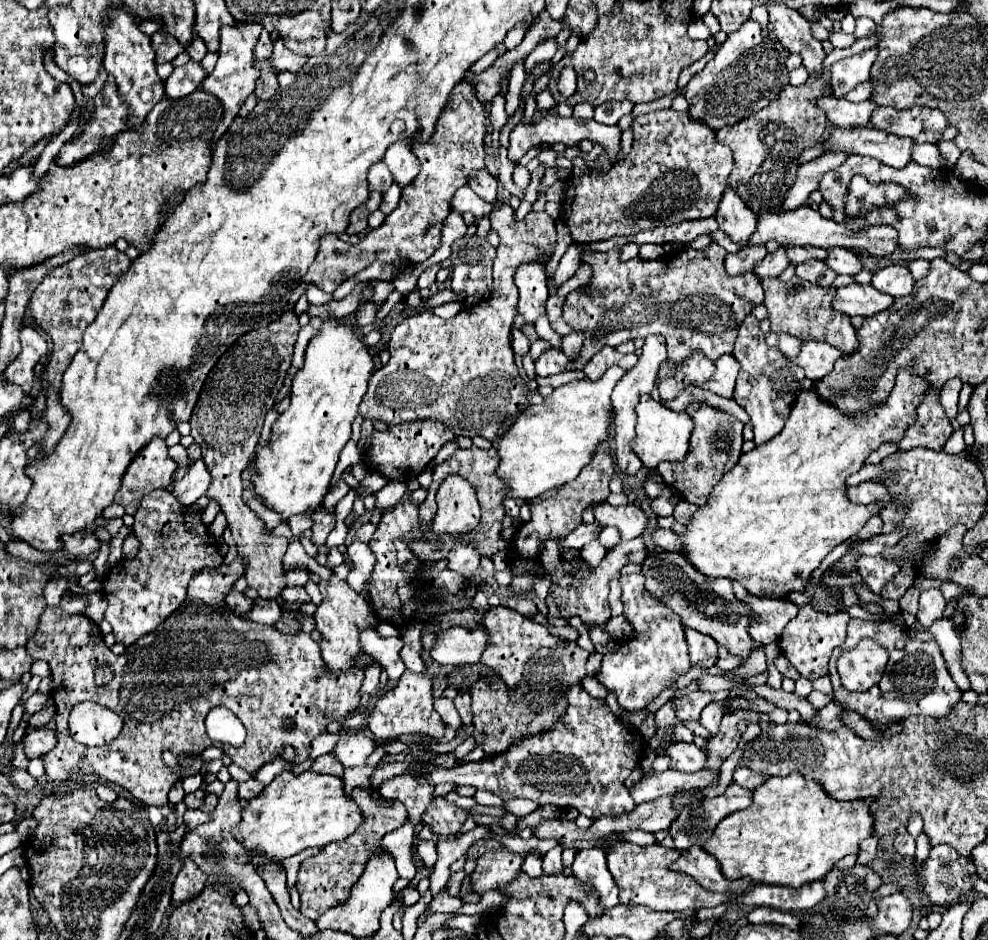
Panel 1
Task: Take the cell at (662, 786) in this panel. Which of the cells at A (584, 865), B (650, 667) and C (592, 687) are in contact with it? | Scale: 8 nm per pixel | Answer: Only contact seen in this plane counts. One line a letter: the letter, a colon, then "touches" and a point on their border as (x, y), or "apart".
A: apart
B: apart
C: apart

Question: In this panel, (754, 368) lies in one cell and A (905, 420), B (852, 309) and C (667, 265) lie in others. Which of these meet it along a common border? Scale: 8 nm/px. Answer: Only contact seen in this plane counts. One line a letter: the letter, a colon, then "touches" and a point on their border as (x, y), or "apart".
A: touches (784, 421)
B: apart
C: touches (737, 332)

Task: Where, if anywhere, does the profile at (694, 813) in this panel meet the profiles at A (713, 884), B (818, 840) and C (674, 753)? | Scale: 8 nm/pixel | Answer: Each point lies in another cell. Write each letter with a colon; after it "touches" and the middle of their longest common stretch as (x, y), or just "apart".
A: touches (694, 845)
B: touches (726, 816)
C: apart

